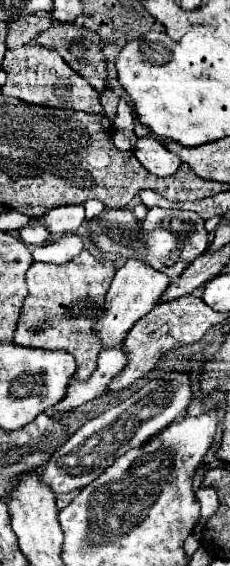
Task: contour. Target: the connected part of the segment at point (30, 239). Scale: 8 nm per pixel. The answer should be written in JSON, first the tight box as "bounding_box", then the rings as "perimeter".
{"bounding_box":[18,221,52,245],"perimeter":[[[34,221],[32,225],[21,227],[18,231],[26,245],[48,245],[48,241],[52,239],[50,229],[40,221]]]}

